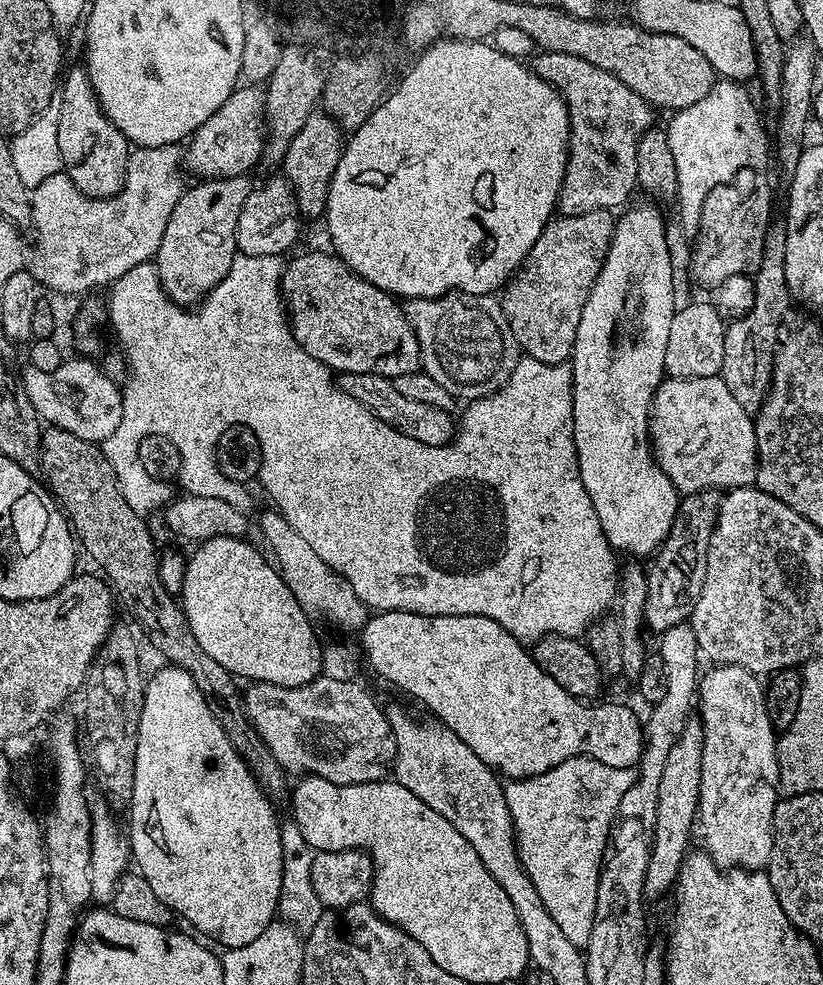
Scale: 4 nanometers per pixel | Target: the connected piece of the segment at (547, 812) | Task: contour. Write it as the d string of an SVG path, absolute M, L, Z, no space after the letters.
M575 756L546 774L530 776L527 780L513 780L504 784L504 798L510 810L512 828L516 832L516 849L522 866L538 890L538 898L550 910L550 918L558 922L558 930L578 949L590 942L590 926L594 926L594 902L598 898L598 874L604 853L604 840L616 817L622 794L630 790L636 780L631 768L606 766L591 756Z

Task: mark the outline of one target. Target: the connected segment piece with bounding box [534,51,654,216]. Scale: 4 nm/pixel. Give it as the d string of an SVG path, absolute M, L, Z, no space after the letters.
M541 51L539 55L534 63L536 75L551 84L568 107L568 161L560 187L559 215L623 209L629 203L628 195L638 188L636 142L653 127L652 105L634 94L626 82L618 82L614 74L582 62L574 54Z

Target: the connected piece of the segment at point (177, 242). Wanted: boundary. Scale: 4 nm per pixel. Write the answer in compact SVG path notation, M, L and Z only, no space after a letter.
M247 175L218 178L217 180L201 179L200 184L185 187L174 206L174 214L170 214L170 222L166 222L166 234L162 234L162 246L158 246L154 257L156 273L160 279L162 290L168 299L181 306L196 306L208 295L230 270L236 251L236 227L240 207L246 202L254 187Z

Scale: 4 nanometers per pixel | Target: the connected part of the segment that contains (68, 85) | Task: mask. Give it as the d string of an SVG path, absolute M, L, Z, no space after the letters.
M77 66L63 73L58 88L58 150L63 171L87 196L113 196L124 184L130 145L106 118L94 90L90 86L88 69Z

